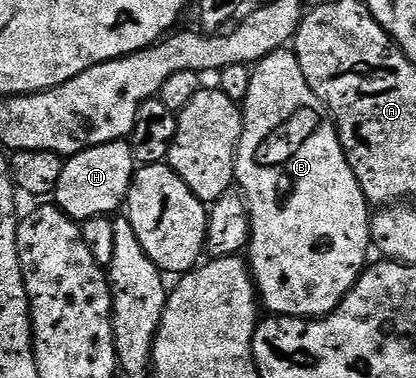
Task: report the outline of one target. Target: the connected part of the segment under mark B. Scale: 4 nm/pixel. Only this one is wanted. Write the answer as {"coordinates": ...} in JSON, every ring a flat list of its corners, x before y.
{"coordinates":[[284,48,265,56,261,61,254,63,249,80,249,96,241,103,243,111,243,131,235,157,235,182,251,212,251,245,249,247,249,265,255,279,256,287,264,307,271,309,270,313,275,316,289,318,321,318,324,314,332,314,341,303,343,298,353,287,359,275,368,265,367,249,372,249,371,219,372,207,363,195,361,184,349,168,349,160,343,151,343,145,339,139,339,128,335,124,322,100,309,88,309,80,305,80,305,72,301,72,301,64,297,60,294,49]]}

